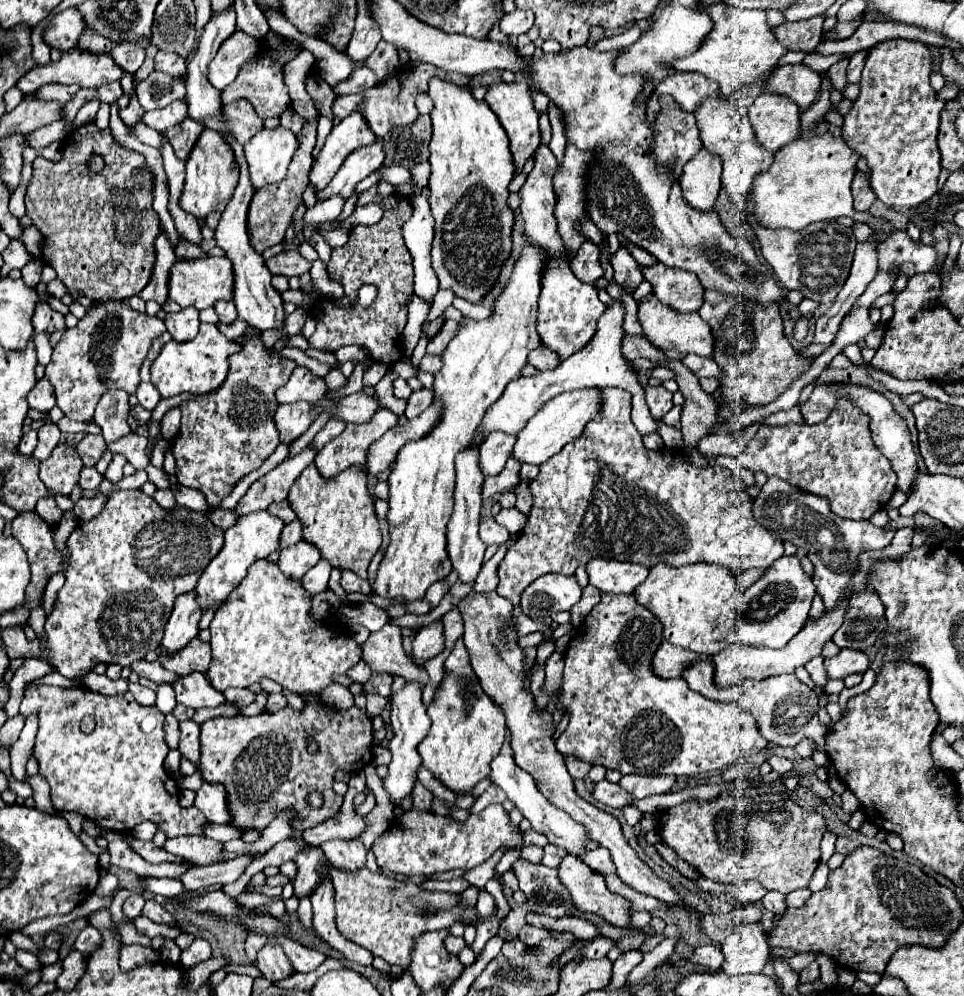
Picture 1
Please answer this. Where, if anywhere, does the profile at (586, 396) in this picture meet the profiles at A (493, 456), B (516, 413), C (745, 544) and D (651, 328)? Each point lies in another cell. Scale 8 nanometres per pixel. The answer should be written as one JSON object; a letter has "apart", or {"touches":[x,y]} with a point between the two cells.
{"A":{"touches":[513,445]},"B":{"touches":[553,397]},"C":{"touches":[581,433]},"D":"apart"}

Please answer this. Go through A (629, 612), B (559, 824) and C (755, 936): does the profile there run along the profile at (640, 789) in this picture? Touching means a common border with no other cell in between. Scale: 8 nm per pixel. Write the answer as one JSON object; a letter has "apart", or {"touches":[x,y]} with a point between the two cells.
{"A":{"touches":[651,775]},"B":"apart","C":"apart"}

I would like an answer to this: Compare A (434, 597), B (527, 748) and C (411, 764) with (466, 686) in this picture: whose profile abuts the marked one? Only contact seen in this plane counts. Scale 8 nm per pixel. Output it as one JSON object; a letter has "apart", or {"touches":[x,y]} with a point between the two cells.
{"A":"apart","B":{"touches":[480,684]},"C":{"touches":[425,737]}}

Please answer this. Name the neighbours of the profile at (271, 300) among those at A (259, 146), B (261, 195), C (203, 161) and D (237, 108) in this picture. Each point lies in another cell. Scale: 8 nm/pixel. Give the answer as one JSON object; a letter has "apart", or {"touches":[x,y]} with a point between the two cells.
{"A":{"touches":[248,169]},"B":{"touches":[247,225]},"C":{"touches":[236,163]},"D":{"touches":[236,137]}}

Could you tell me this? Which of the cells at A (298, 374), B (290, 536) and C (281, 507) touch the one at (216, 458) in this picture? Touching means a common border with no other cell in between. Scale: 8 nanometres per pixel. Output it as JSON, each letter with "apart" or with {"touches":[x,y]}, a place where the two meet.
{"A":{"touches":[282,385]},"B":"apart","C":"apart"}

